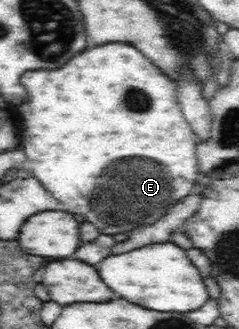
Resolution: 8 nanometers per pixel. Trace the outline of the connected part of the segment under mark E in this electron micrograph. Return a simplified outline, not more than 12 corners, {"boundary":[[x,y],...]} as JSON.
{"boundary":[[123,43],[25,73],[27,165],[101,233],[188,196],[202,141]]}

